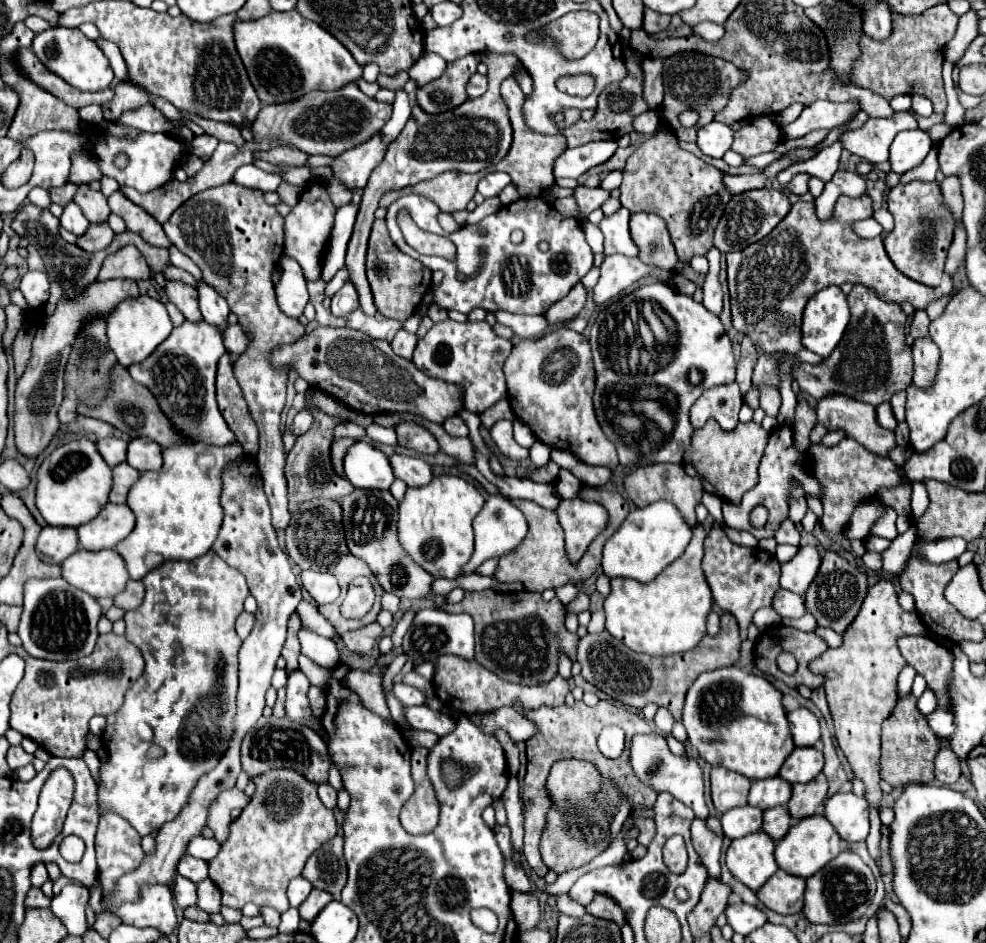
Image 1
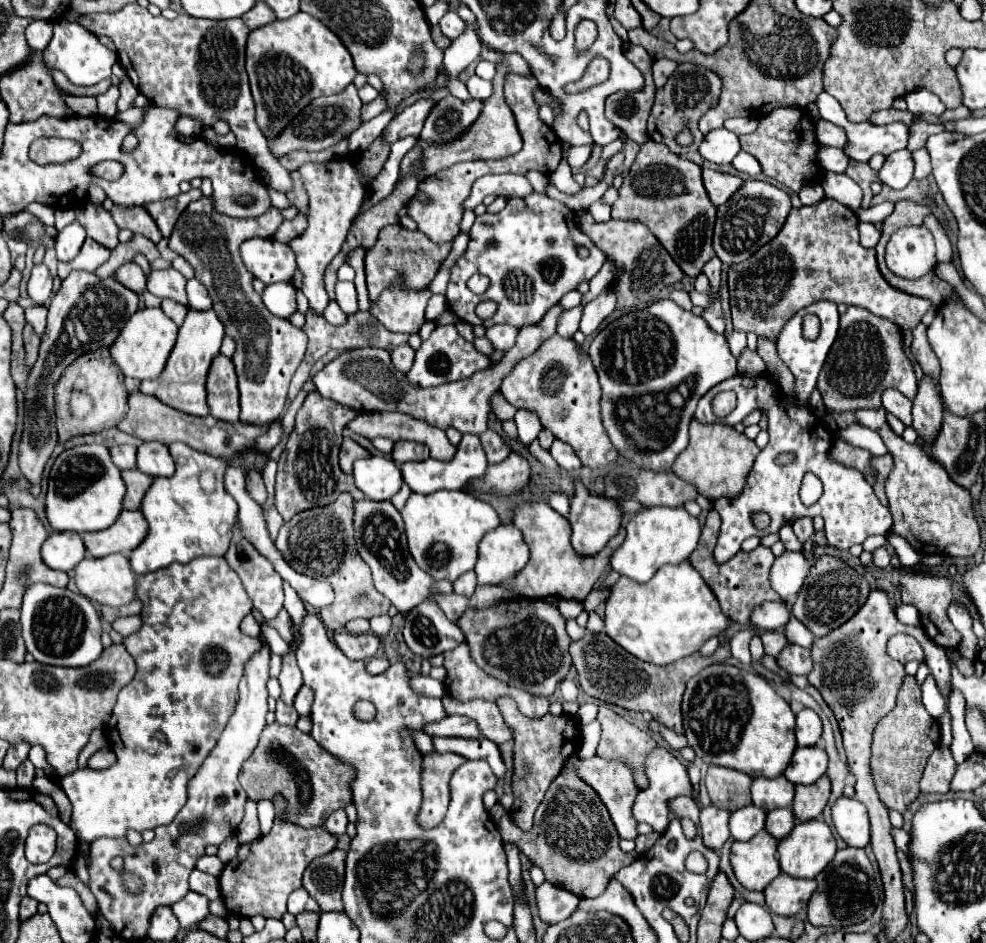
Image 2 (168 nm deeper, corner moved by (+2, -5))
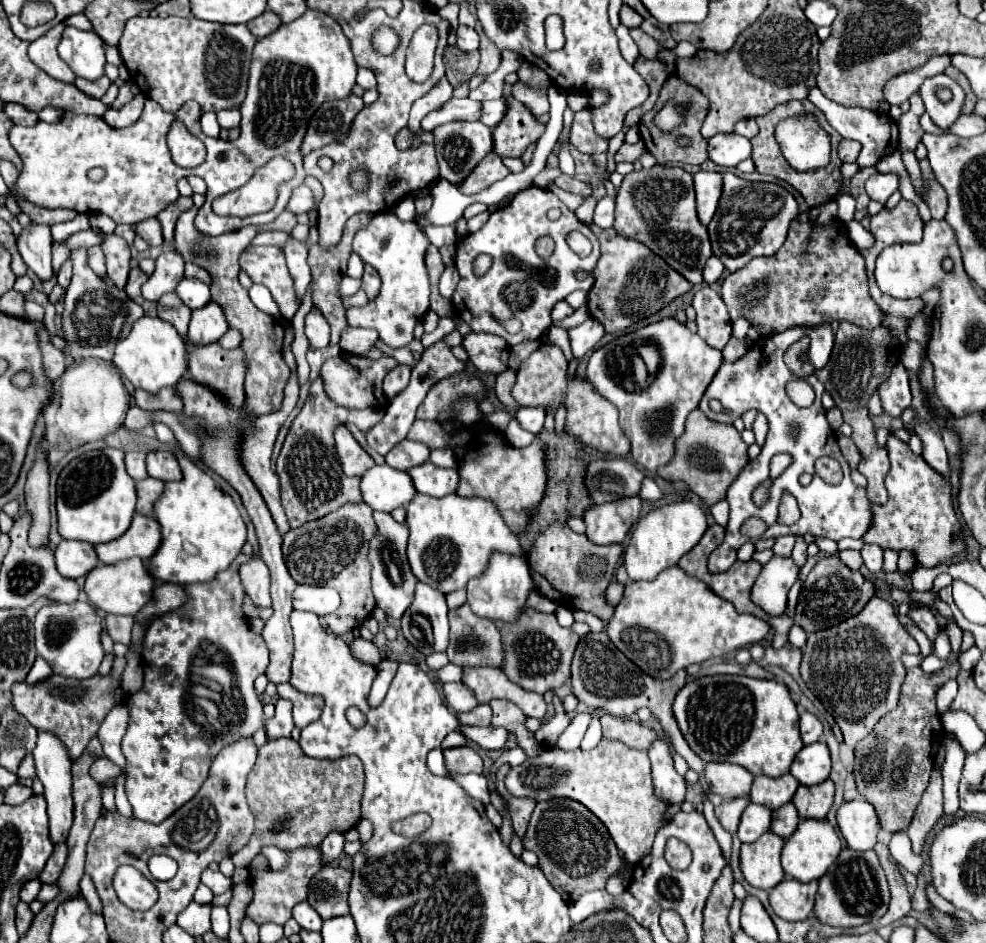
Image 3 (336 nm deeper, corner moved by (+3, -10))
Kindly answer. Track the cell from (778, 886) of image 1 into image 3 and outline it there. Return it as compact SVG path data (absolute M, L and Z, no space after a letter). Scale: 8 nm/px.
M785 878L769 892L769 902L777 916L795 922L805 920L813 914L815 894L817 894L817 880L805 884L795 878Z

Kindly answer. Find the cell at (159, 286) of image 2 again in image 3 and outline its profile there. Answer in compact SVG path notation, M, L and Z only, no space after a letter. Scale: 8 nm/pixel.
M177 250L161 252L161 256L157 258L155 272L143 284L143 298L157 302L163 294L173 292L183 278L183 266L185 260L181 258L181 254L177 254Z

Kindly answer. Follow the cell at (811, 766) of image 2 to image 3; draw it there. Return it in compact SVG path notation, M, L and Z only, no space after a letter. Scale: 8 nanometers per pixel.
M825 742L803 746L791 764L791 774L803 786L821 784L823 780L829 778L829 772L831 772L831 758Z

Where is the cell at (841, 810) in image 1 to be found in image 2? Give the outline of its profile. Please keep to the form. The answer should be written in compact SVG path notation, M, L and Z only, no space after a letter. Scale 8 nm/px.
M840 797L832 805L832 821L848 847L866 847L870 843L868 811L858 799Z

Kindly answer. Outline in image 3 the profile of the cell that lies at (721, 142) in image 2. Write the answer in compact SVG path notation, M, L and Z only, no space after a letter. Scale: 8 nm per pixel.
M717 134L709 140L709 160L719 166L737 166L751 156L751 142L741 134Z

